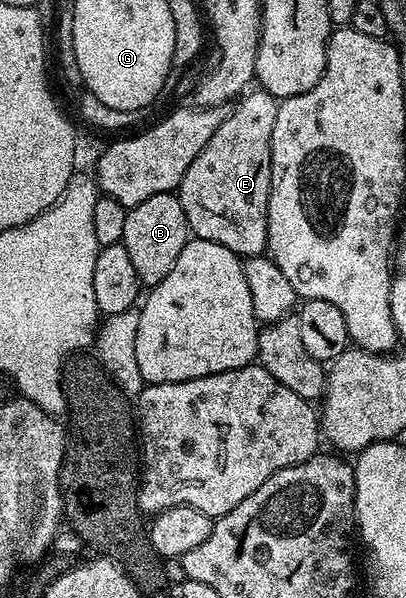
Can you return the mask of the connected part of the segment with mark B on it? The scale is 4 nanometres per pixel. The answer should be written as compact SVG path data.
M161 192L152 194L152 198L144 198L144 202L129 209L124 218L121 243L124 250L128 250L128 262L135 268L138 283L142 286L153 286L164 282L164 278L168 278L168 270L176 266L180 250L184 250L190 239L192 233L184 218L184 206L180 206L174 192Z

